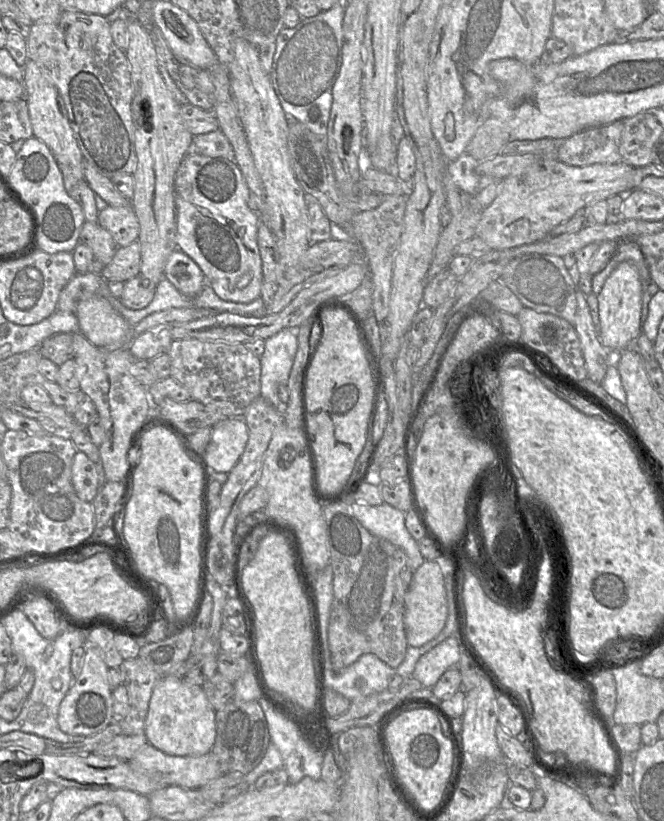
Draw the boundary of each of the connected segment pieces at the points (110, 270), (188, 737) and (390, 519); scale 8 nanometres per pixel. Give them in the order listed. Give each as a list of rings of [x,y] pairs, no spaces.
[[[138,241],[119,247],[109,264],[104,266],[99,275],[102,280],[126,282],[140,275],[141,249]]]
[[[162,675],[149,701],[144,735],[147,742],[172,756],[202,756],[211,752],[216,736],[215,710],[202,686],[188,684],[183,677]]]
[[[350,502],[348,506],[372,535],[386,539],[403,550],[413,572],[424,563],[418,542],[405,526],[405,512],[385,502],[380,505]]]

